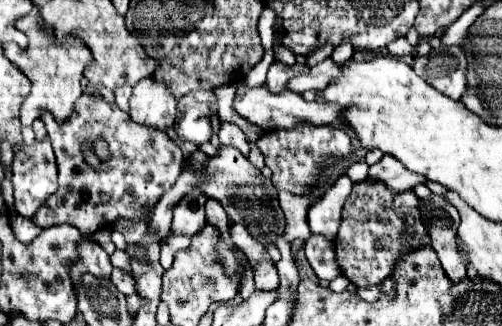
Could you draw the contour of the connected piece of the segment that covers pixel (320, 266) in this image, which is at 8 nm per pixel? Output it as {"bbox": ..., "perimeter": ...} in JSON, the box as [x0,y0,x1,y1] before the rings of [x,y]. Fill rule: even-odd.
{"bbox":[305,236,341,280],"perimeter":[[[311,236],[305,242],[305,256],[311,264],[311,268],[315,270],[317,278],[325,278],[325,280],[333,280],[341,274],[337,260],[335,260],[335,246],[333,242],[325,240],[323,236]]]}

